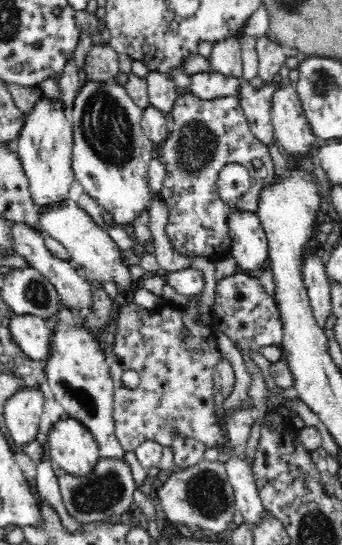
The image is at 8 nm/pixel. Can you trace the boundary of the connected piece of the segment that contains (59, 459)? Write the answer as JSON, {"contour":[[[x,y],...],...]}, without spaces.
{"contour":[[[70,416],[52,425],[47,434],[46,449],[51,461],[78,478],[88,476],[101,458],[97,442],[89,430]]]}

